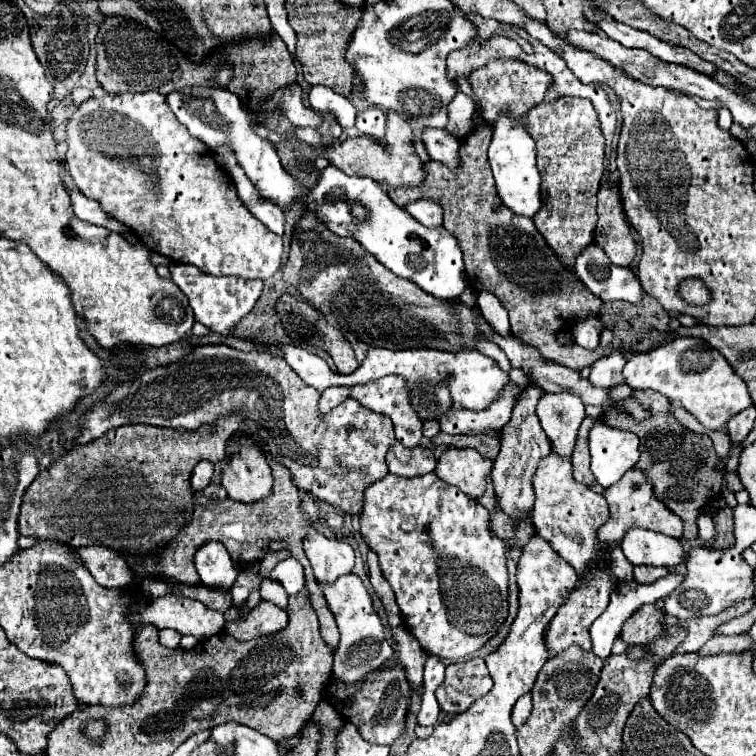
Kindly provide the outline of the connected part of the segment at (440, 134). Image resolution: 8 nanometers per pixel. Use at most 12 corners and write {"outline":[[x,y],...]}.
{"outline":[[422,129],[430,159],[456,169],[460,141],[446,129]]}

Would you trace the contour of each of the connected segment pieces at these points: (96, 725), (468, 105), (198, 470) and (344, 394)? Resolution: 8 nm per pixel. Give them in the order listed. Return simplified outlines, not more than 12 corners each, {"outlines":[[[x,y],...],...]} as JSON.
{"outlines":[[[88,721],[86,735],[102,741],[104,721]],[[458,91],[448,105],[448,131],[458,139],[470,133],[476,107]],[[202,461],[194,467],[192,487],[196,491],[210,485],[214,465]],[[350,387],[322,391],[320,413],[328,413],[344,399]]]}

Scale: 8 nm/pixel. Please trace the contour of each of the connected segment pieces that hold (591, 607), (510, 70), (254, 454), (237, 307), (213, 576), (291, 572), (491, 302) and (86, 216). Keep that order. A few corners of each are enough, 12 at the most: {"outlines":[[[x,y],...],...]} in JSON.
{"outlines":[[[604,567],[590,573],[554,615],[550,655],[572,643],[590,651],[590,625],[616,589]],[[520,59],[468,77],[482,119],[520,119],[544,101],[552,75]],[[250,439],[230,457],[222,487],[232,501],[262,501],[272,471]],[[170,263],[196,321],[232,335],[262,281],[212,277]],[[220,541],[194,567],[206,587],[230,591],[240,567]],[[292,557],[270,573],[288,595],[303,589],[302,565]],[[482,291],[478,307],[491,328],[510,333],[508,311],[494,293]],[[68,191],[72,211],[82,221],[110,231],[128,231],[100,209],[96,199]]]}

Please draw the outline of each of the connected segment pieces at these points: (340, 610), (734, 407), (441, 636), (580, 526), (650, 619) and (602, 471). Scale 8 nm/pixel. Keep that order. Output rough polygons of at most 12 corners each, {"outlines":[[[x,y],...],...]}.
{"outlines":[[[360,577],[320,583],[340,631],[332,675],[352,685],[392,655]],[[676,337],[624,367],[708,429],[752,405],[716,349]],[[436,473],[364,489],[404,627],[450,661],[508,617],[506,545]],[[550,453],[534,475],[536,535],[584,581],[594,563],[632,581],[618,545],[602,547],[600,493]],[[644,605],[620,633],[626,645],[648,645],[664,629],[664,611]],[[598,421],[592,473],[606,489],[632,469],[640,439]]]}

